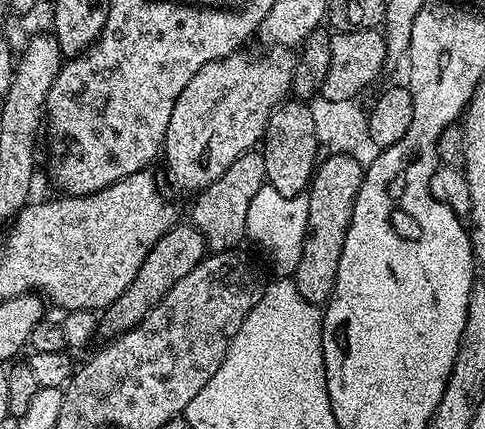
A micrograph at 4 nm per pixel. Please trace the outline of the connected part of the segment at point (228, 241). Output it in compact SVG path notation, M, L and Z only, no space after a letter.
M253 149L242 153L242 157L238 157L234 165L230 165L230 169L226 169L226 173L218 177L218 181L214 181L195 196L196 204L192 207L190 222L202 233L209 252L230 251L239 248L240 242L245 242L248 233L246 209L250 209L254 193L258 193L258 189L264 186L266 186L264 157L259 150Z

